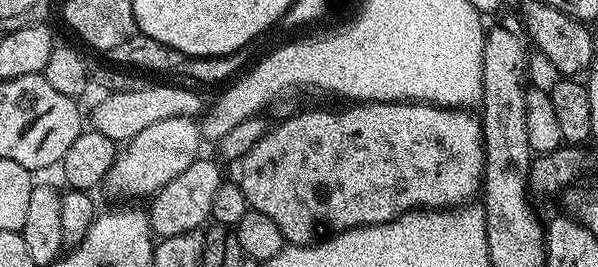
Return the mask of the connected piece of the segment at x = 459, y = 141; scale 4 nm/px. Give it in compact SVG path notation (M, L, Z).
M369 102L366 104L351 104L348 110L317 110L315 112L307 112L305 114L299 114L296 118L287 118L279 127L270 129L267 135L259 140L257 144L253 144L253 148L249 148L249 152L238 163L239 175L237 175L237 181L239 186L245 192L247 197L247 204L250 209L261 212L265 216L269 216L269 220L273 220L273 224L277 224L277 228L281 228L284 239L292 246L313 246L317 242L322 242L336 234L341 234L345 230L352 230L355 226L376 226L377 224L385 224L386 222L392 222L395 218L402 217L403 214L409 214L421 210L450 210L452 208L458 208L464 204L470 203L471 198L480 193L483 184L483 174L485 167L485 157L483 150L483 124L478 117L475 118L470 109L467 108L448 108L446 106L428 106L425 102Z

